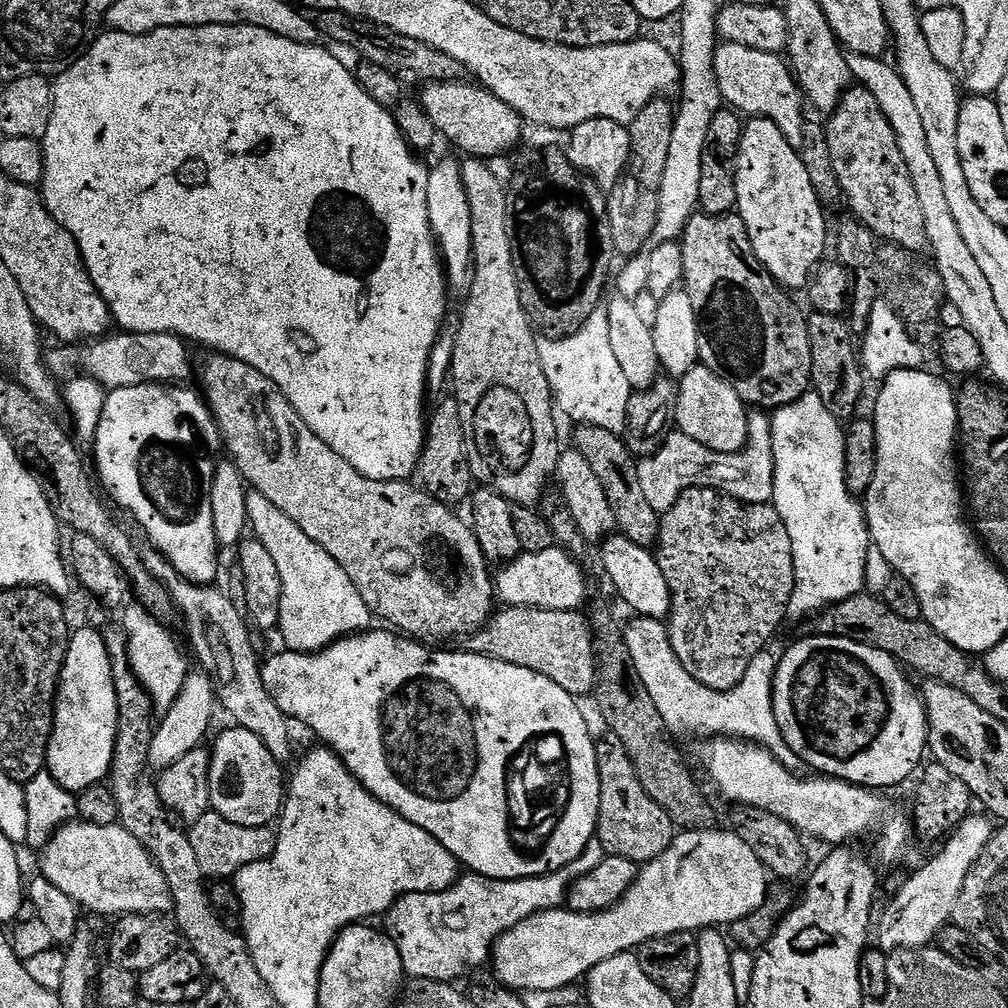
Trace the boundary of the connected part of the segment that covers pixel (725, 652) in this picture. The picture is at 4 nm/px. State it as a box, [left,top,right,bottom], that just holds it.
[658,488,794,692]

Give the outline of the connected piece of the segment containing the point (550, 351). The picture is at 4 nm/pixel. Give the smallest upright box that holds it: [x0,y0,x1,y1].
[538,311,634,433]

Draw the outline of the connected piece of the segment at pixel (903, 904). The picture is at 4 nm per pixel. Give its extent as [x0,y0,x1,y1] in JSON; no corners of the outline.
[878,814,994,953]

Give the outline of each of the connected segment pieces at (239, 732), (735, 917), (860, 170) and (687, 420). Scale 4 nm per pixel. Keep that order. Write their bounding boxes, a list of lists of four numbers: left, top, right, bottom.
[[210,726,286,828],[490,830,770,994],[826,86,928,254],[675,366,749,453]]

